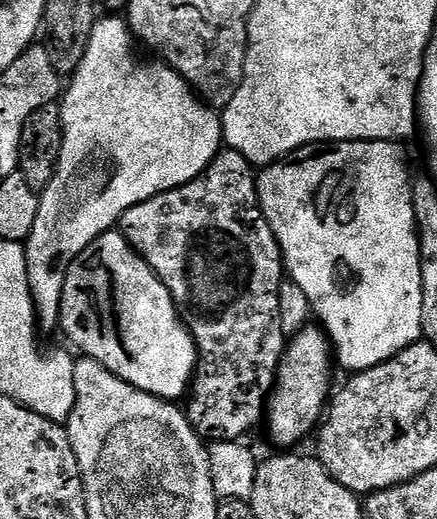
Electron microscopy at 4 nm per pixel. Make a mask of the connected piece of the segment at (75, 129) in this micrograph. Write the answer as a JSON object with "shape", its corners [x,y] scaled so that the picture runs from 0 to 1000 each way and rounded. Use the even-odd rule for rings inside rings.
{"shape":[[[247,33],[256,37],[222,35],[215,48],[215,64],[206,64],[206,87],[197,87],[197,110],[188,110],[188,125],[178,125],[172,145],[162,146],[158,164],[142,183],[142,241],[146,243],[146,277],[142,295],[133,310],[128,339],[114,349],[114,356],[92,376],[92,401],[87,403],[87,426],[78,426],[78,441],[69,449],[62,470],[55,478],[59,487],[59,518],[64,520],[64,539],[69,541],[69,565],[82,590],[82,618],[94,640],[130,636],[137,630],[137,590],[142,588],[142,557],[151,549],[151,526],[160,511],[188,487],[188,480],[204,476],[227,453],[240,453],[272,432],[288,403],[334,387],[373,368],[387,368],[400,360],[426,356],[435,347],[449,345],[490,310],[490,303],[501,299],[513,276],[513,247],[508,229],[487,208],[478,206],[455,183],[442,175],[405,137],[387,129],[373,118],[357,121],[320,121],[311,108],[311,98],[302,92],[307,69],[293,52],[291,42],[275,33]]]}

